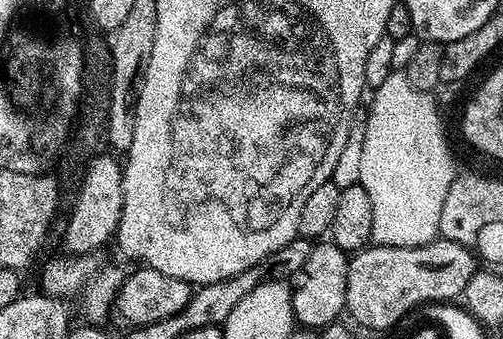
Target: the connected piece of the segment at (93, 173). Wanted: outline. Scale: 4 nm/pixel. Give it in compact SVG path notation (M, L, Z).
M101 152L92 159L89 171L81 182L81 191L77 194L77 207L65 226L65 246L70 250L68 253L89 254L97 250L105 241L112 239L117 233L119 216L123 208L123 173L122 163L112 153Z

